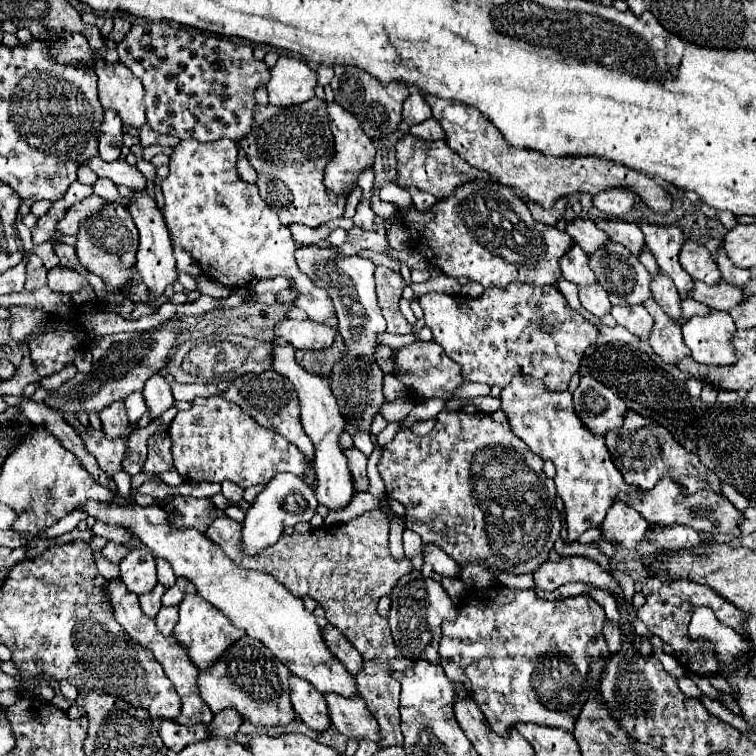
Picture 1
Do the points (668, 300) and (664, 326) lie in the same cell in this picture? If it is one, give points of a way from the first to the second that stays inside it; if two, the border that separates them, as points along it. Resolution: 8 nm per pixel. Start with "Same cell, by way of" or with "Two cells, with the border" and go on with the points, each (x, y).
Two cells, with the border (652, 297), (671, 318), (674, 318), (676, 323), (681, 324)

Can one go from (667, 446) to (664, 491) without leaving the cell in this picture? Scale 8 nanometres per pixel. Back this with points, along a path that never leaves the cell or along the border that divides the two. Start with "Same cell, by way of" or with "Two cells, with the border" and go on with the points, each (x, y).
Two cells, with the border (636, 489), (650, 490), (657, 485), (661, 478), (667, 477), (682, 485), (687, 494), (694, 494), (704, 489), (722, 494)

